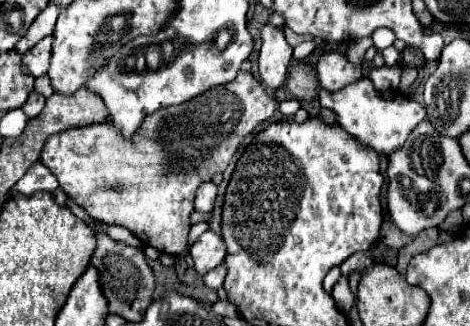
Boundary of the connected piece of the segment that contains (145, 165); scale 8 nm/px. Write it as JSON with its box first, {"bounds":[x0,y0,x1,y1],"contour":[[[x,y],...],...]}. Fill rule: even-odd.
{"bounds":[42,70,276,256],"contour":[[[240,70],[238,76],[236,76],[236,80],[228,82],[228,84],[224,84],[224,86],[210,88],[208,92],[204,92],[204,94],[200,94],[200,96],[196,96],[196,98],[184,102],[184,104],[170,106],[170,108],[160,108],[160,110],[154,112],[152,116],[146,116],[144,122],[142,122],[142,126],[138,128],[138,132],[136,132],[130,140],[126,140],[126,138],[122,136],[122,132],[120,132],[114,124],[106,124],[106,122],[104,122],[104,124],[94,124],[94,126],[84,126],[84,128],[70,128],[70,130],[64,130],[64,132],[60,132],[60,134],[54,134],[54,136],[48,138],[48,142],[46,142],[46,146],[44,146],[42,164],[48,164],[50,172],[58,178],[60,188],[62,188],[70,198],[74,198],[92,218],[102,220],[104,224],[120,224],[120,226],[128,228],[132,234],[136,234],[146,246],[148,246],[148,242],[150,242],[150,246],[156,248],[158,252],[176,256],[176,254],[180,254],[180,250],[184,250],[186,244],[188,244],[188,232],[190,232],[190,226],[192,226],[192,224],[190,224],[190,214],[194,212],[196,188],[198,188],[200,184],[204,184],[204,182],[210,182],[214,174],[224,172],[226,166],[228,166],[228,162],[230,162],[232,156],[236,154],[238,146],[244,142],[244,138],[246,138],[258,124],[270,120],[272,114],[274,114],[274,110],[276,110],[276,100],[268,94],[268,90],[266,90],[250,72],[242,72],[242,70]],[[186,136],[198,136],[198,142],[200,142],[200,144],[194,144],[194,138],[192,138],[192,140],[190,140],[192,144],[188,146],[188,138],[186,138]]]}

